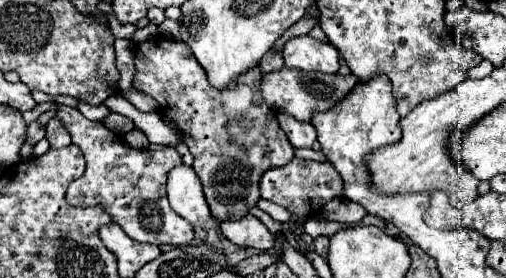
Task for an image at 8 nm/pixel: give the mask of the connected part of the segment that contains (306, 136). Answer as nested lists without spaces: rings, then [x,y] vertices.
[[[285,112],[277,114],[277,120],[279,120],[281,130],[287,134],[289,142],[295,148],[311,148],[313,142],[317,140],[317,132],[311,124],[303,124],[303,122],[295,120],[293,116],[287,116]]]

